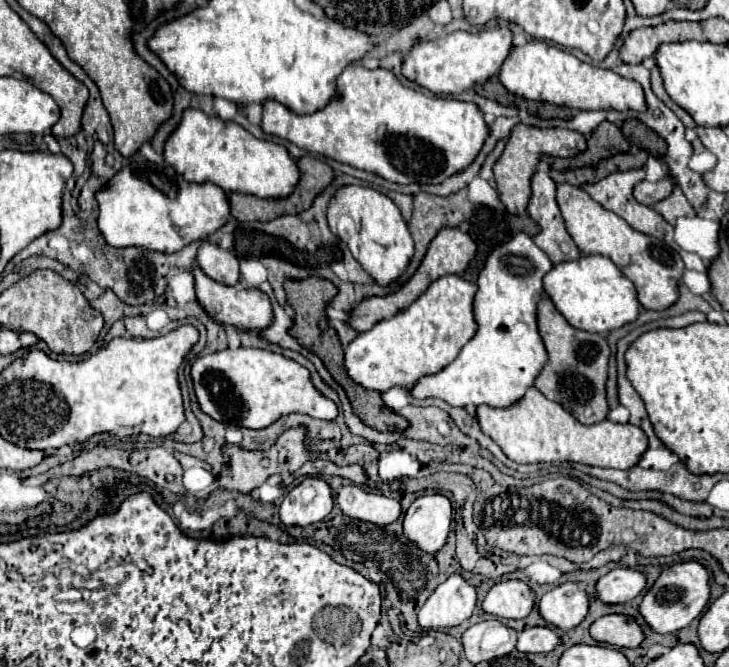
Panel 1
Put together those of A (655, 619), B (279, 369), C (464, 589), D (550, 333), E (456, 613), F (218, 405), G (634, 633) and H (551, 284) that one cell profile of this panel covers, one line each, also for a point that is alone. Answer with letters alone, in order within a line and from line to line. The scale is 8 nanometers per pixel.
A
B F
C E
D
G
H

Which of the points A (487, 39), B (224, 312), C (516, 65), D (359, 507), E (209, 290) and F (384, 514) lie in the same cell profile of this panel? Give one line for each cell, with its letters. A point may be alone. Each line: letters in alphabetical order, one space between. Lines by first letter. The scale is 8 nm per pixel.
A
B E
C
D F

